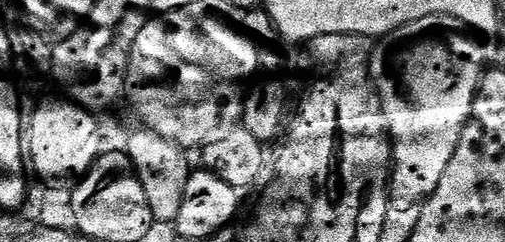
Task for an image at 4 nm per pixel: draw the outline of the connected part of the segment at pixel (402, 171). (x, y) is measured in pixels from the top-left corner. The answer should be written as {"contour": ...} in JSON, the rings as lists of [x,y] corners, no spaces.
{"contour":[[[455,17],[416,19],[387,33],[377,42],[378,50],[377,45],[373,50],[374,62],[370,69],[378,73],[376,92],[380,112],[392,138],[392,176],[388,181],[388,193],[403,206],[421,202],[436,191],[436,183],[440,183],[452,155],[456,155],[462,129],[474,111],[474,99],[484,76],[484,69],[478,66],[482,61],[482,49],[472,38],[465,37],[461,29],[464,25]]]}

